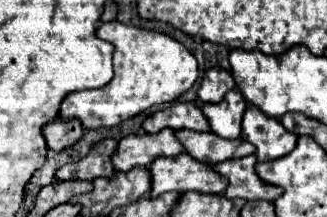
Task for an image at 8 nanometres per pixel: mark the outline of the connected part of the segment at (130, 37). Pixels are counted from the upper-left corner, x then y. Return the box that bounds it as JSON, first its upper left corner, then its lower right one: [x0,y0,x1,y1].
[59,21,197,129]

